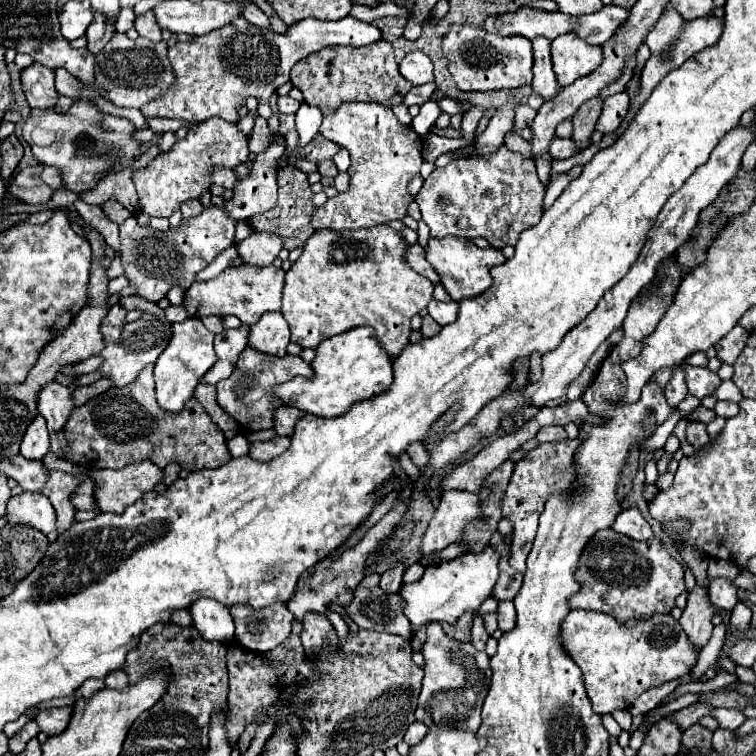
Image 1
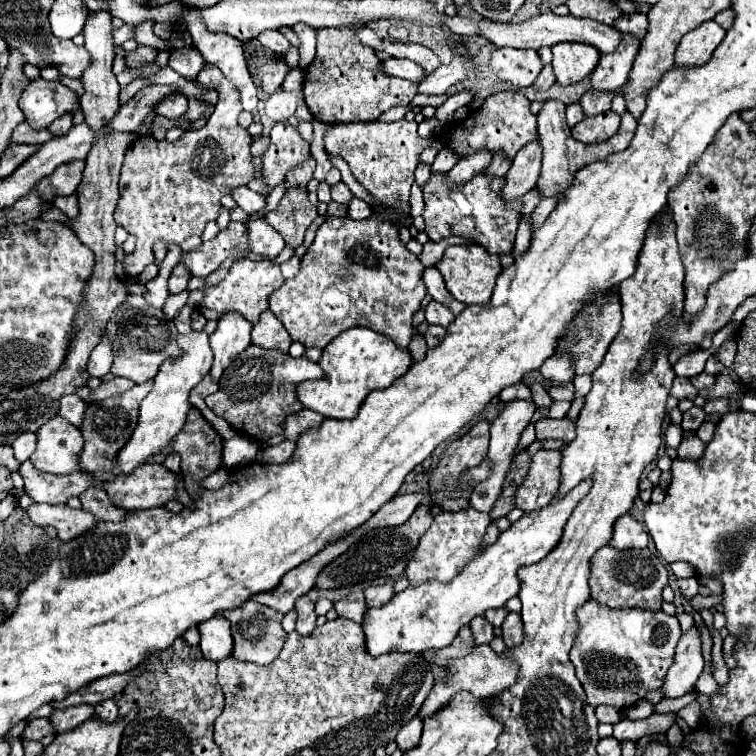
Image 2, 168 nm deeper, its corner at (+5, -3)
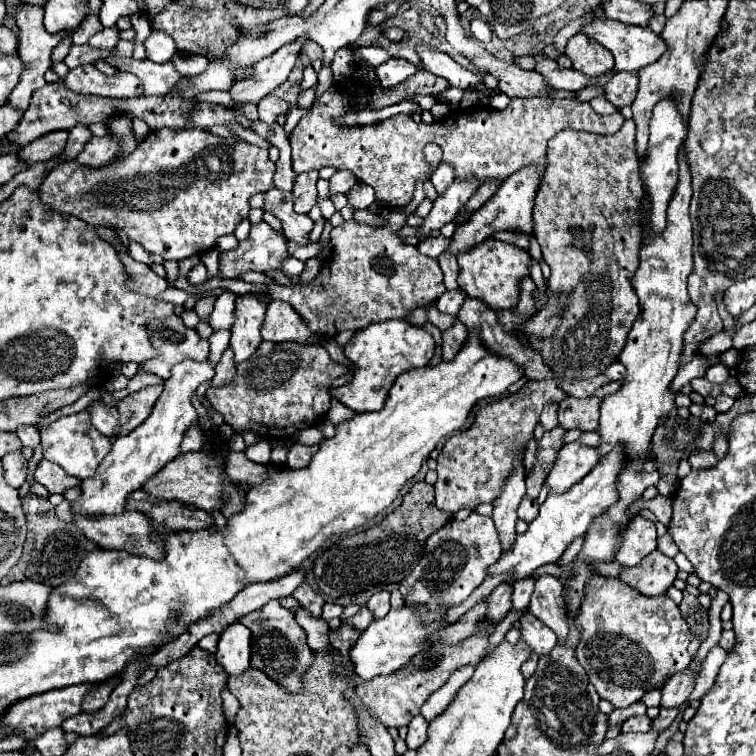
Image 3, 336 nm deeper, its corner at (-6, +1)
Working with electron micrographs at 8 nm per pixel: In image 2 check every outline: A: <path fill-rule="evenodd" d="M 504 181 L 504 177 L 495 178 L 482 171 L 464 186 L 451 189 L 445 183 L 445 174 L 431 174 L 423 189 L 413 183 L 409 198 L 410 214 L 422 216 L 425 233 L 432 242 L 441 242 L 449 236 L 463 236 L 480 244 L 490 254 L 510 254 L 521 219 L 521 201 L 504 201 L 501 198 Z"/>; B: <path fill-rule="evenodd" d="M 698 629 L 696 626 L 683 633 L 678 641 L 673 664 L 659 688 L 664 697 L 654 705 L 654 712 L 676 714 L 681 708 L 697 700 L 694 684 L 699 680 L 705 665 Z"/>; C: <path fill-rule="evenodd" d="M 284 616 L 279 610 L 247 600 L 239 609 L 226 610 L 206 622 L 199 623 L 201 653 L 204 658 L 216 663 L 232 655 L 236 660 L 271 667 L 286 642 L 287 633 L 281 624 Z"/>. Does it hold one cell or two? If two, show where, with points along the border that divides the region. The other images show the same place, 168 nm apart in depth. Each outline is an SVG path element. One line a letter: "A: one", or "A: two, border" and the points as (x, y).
A: two, border (423, 189), (424, 206), (421, 215)
B: two, border (694, 691), (689, 691), (679, 697), (663, 698)
C: two, border (220, 615), (230, 626), (232, 636), (231, 654)

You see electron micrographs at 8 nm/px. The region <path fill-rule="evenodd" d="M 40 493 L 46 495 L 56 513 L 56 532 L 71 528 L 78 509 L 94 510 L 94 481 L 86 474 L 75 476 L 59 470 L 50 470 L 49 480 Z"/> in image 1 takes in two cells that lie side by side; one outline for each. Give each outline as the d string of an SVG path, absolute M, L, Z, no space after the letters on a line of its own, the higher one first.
M50 470L49 480L40 493L46 495L56 513L56 532L61 534L71 528L75 521L75 509L71 503L70 496L78 484L86 479L86 474L75 476L59 470Z
M86 476L86 479L74 489L73 494L70 496L70 500L75 509L97 509L94 500L94 481L92 481L89 476Z

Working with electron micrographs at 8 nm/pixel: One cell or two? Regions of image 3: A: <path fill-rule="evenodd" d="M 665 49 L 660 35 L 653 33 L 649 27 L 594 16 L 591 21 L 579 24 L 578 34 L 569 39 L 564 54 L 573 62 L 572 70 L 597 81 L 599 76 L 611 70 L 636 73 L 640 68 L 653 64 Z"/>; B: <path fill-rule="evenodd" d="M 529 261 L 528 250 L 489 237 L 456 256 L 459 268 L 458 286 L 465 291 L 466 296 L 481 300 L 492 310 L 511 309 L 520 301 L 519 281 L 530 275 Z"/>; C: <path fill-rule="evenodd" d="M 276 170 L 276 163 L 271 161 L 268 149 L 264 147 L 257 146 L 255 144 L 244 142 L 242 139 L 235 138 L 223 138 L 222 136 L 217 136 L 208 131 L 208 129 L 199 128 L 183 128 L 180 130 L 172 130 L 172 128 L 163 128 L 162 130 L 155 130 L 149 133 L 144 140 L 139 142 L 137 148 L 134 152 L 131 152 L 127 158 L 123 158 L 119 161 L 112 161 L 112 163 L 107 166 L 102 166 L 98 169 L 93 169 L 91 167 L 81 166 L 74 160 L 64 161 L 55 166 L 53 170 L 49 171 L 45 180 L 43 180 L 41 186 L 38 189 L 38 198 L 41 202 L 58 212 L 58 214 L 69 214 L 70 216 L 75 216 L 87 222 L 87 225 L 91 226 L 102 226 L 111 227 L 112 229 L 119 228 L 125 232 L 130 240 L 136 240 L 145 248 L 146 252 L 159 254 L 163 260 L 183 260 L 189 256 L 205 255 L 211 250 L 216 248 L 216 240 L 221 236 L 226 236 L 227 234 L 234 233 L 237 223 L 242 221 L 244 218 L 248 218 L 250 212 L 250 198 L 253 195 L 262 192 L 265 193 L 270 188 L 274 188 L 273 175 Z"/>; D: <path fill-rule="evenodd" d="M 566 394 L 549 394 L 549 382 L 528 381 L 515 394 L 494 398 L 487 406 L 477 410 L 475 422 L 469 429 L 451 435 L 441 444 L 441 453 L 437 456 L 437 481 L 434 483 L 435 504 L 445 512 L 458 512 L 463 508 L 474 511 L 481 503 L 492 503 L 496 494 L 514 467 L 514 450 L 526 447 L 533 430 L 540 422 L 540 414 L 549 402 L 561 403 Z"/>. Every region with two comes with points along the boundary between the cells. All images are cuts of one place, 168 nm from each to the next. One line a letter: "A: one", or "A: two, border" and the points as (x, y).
A: two, border (578, 33), (580, 32), (601, 44), (612, 55), (613, 67), (615, 69)
B: one
C: one
D: one

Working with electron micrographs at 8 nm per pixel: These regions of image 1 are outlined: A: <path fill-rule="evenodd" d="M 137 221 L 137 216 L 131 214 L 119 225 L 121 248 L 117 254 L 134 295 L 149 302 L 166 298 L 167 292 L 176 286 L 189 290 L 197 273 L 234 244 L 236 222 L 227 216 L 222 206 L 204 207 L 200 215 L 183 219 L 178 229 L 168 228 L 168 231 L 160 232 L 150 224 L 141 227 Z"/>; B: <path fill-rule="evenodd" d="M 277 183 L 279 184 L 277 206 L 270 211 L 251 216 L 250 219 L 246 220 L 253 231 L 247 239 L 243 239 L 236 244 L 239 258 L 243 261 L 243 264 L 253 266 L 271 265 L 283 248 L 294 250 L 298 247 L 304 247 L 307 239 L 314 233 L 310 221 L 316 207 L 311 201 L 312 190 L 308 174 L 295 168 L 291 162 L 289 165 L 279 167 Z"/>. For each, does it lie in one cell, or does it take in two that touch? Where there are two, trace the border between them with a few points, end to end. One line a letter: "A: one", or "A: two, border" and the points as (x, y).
A: one
B: two, border (253, 231), (275, 233), (281, 239), (281, 244), (284, 247)

